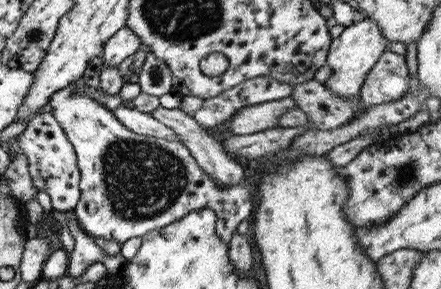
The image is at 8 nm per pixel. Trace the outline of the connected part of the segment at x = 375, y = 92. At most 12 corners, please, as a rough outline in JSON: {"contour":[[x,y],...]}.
{"contour":[[386,50],[363,80],[367,108],[409,91],[406,57]]}

